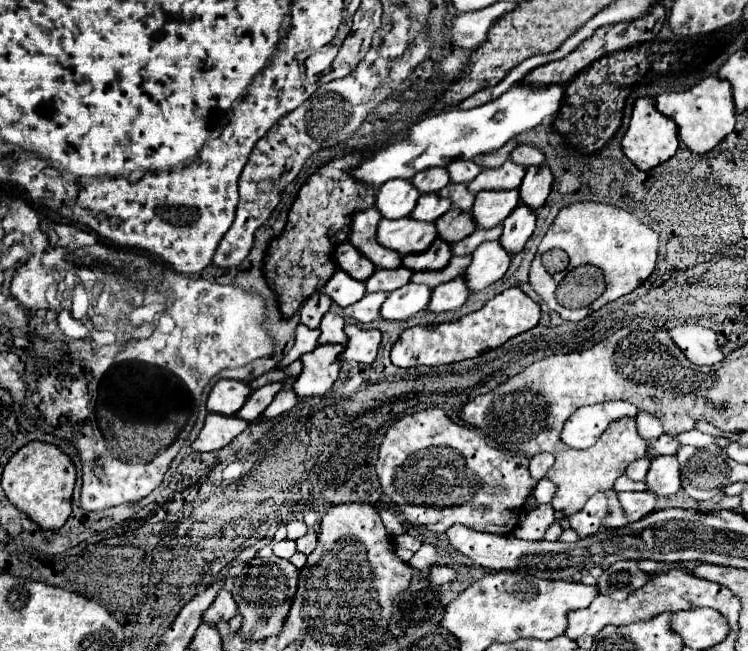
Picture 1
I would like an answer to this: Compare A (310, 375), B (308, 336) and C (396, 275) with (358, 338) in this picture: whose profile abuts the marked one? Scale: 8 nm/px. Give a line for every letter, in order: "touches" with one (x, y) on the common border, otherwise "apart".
A: touches (340, 353)
B: apart
C: apart

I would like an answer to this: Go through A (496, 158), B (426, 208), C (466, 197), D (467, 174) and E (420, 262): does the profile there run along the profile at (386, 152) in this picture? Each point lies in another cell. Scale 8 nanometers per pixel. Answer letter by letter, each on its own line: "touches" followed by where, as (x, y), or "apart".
A: touches (494, 150)
B: apart
C: apart
D: touches (459, 158)
E: apart

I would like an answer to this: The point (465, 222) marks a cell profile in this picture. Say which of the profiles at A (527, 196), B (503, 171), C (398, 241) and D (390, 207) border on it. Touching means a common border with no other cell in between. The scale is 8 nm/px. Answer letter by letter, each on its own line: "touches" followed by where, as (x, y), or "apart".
A: apart
B: apart
C: touches (436, 229)
D: apart

